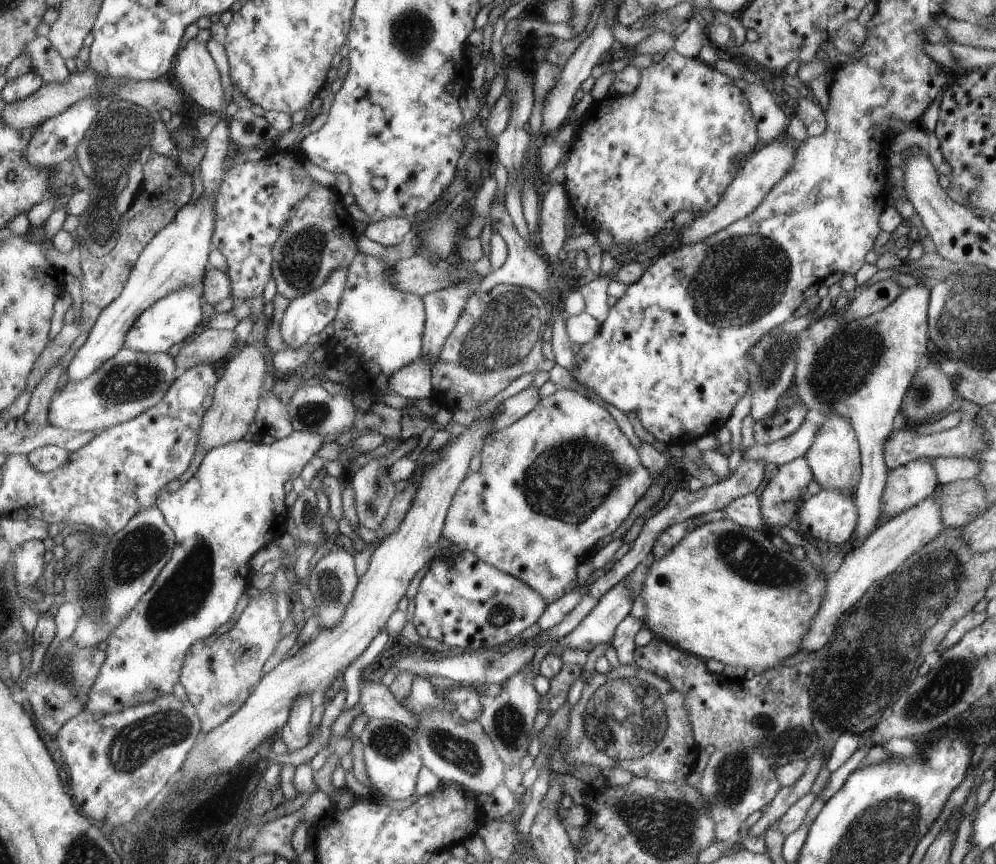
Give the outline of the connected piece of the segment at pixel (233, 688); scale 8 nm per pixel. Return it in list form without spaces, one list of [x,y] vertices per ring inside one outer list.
[[[264,589],[250,598],[229,631],[215,634],[207,640],[198,640],[190,646],[180,668],[178,683],[183,686],[187,700],[196,708],[203,734],[228,719],[253,692],[258,680],[263,678],[261,667],[282,638],[280,626],[275,597]]]

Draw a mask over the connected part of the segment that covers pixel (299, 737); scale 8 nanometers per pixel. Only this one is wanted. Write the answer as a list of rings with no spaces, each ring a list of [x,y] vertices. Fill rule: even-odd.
[[[299,695],[292,701],[288,719],[277,736],[285,744],[286,752],[295,752],[309,742],[308,730],[311,724],[311,700],[309,695]]]

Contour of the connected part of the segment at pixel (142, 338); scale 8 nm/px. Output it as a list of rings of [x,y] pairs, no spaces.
[[[191,286],[177,289],[165,295],[132,322],[124,334],[124,348],[142,353],[158,353],[167,350],[172,344],[181,342],[185,336],[189,336],[195,330],[195,326],[201,320],[199,304],[201,304],[199,296],[195,294],[195,290],[191,290]]]

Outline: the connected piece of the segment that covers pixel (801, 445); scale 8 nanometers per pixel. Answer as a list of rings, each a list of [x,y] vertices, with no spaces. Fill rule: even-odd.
[[[804,420],[800,427],[792,433],[787,434],[782,439],[766,445],[753,444],[741,453],[741,461],[757,460],[765,461],[766,464],[782,465],[798,456],[804,455],[809,445],[813,442],[818,431],[818,426]]]

